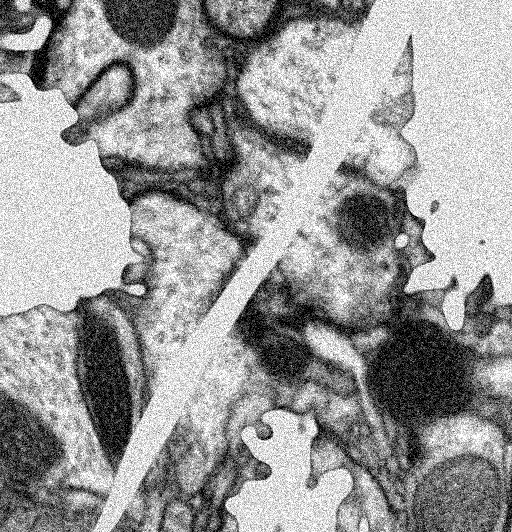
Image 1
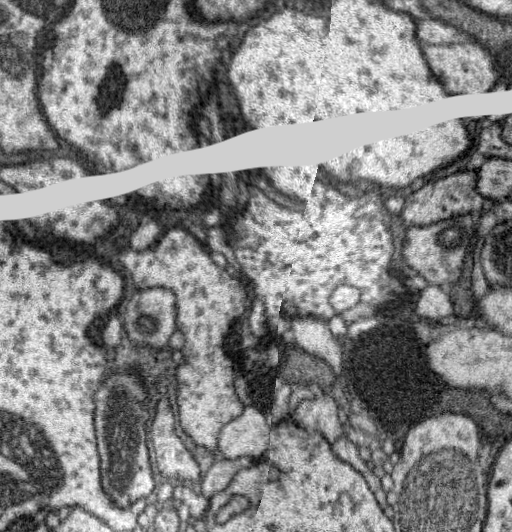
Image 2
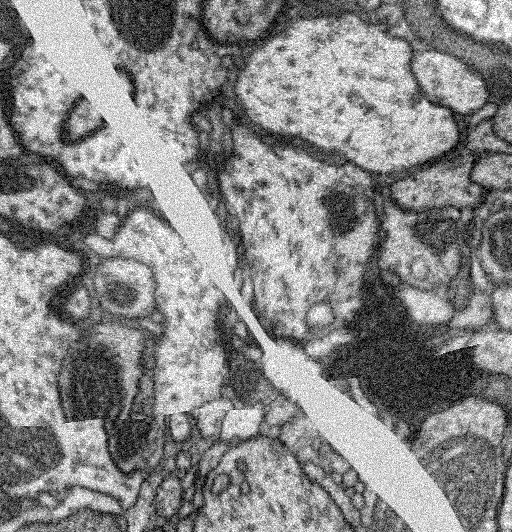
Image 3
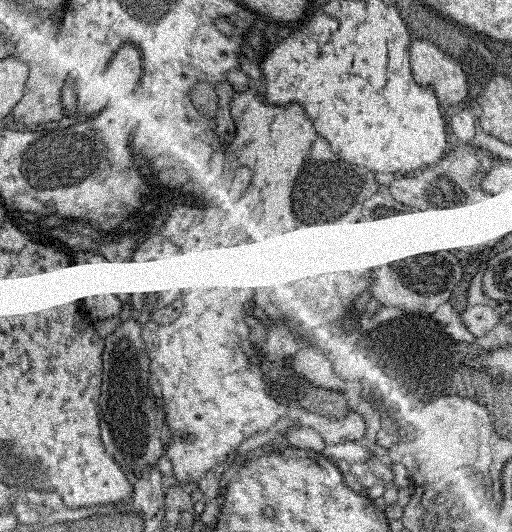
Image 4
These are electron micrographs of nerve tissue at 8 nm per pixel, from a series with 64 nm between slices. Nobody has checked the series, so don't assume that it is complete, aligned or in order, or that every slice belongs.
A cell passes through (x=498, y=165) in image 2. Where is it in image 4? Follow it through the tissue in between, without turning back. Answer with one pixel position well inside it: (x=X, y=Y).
(x=511, y=179)

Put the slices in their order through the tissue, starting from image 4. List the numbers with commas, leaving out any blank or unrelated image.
4, 1, 3, 2

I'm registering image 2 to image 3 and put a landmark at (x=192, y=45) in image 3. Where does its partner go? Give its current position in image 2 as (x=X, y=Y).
(x=188, y=23)

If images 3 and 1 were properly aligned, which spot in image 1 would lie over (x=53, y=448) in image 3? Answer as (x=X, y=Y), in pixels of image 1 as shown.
(x=58, y=449)

